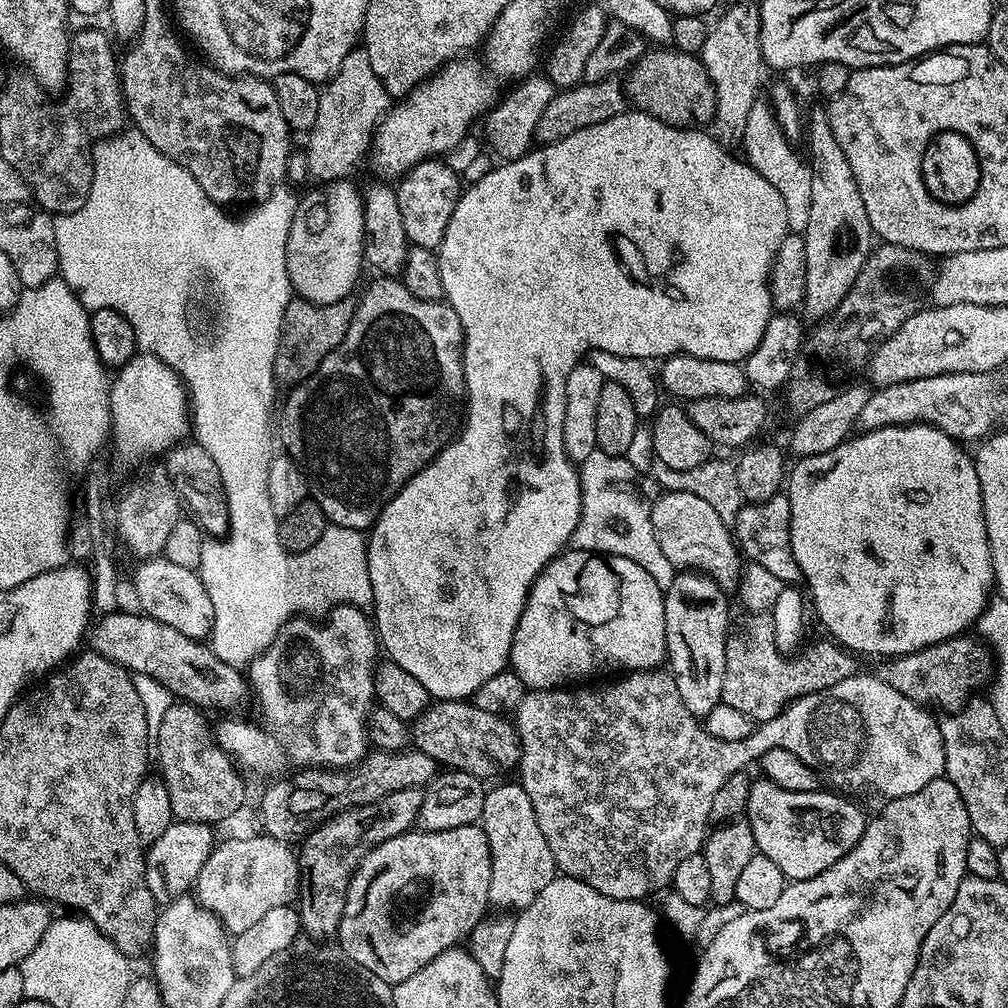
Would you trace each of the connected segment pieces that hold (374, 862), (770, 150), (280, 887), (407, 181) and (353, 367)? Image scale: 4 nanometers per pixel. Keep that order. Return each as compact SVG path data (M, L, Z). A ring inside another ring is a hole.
M476 824L441 832L409 830L382 842L362 858L350 878L338 929L340 951L358 966L366 966L370 974L378 974L382 982L393 986L406 982L410 974L418 974L438 954L463 945L471 937L474 926L485 919L484 911L490 908L491 869L490 846L484 829Z
M757 102L750 110L750 118L746 118L746 130L742 143L744 143L743 159L747 160L748 165L754 170L758 170L758 174L762 174L762 178L766 178L766 182L770 182L774 190L778 190L778 194L782 194L789 229L796 234L803 233L808 221L812 173L807 163L802 162L801 157L799 160L792 153L793 145L784 135L784 131L776 125L776 118L767 103Z
M267 834L259 835L217 843L194 885L195 899L219 918L229 934L255 926L269 910L292 904L298 896L300 861L297 853L293 849L291 852L288 849L291 847L281 840Z
M438 158L423 160L399 177L395 185L398 211L402 213L402 226L406 226L408 239L415 247L439 249L450 214L454 214L454 206L460 201L460 180L458 173Z
M376 278L376 281L364 292L364 297L359 297L356 313L350 322L350 330L338 342L330 354L324 356L323 362L314 370L312 376L307 376L299 384L291 389L292 392L284 400L284 409L278 412L278 436L284 439L283 451L295 460L296 465L304 472L308 479L308 495L322 506L325 521L337 528L371 529L376 521L376 515L384 508L384 505L394 498L394 494L406 481L418 470L422 470L431 462L444 445L457 435L462 424L462 405L466 400L464 390L464 331L462 324L458 322L458 314L446 302L439 300L423 300L414 298L410 290L396 278Z

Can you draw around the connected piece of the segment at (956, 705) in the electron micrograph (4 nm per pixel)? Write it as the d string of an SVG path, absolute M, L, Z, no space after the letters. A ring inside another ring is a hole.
M972 634L951 636L938 644L919 648L916 652L907 652L905 656L894 656L883 661L878 669L882 682L894 686L906 698L921 706L937 704L946 710L960 710L977 690L989 683L994 672L994 656L983 640Z

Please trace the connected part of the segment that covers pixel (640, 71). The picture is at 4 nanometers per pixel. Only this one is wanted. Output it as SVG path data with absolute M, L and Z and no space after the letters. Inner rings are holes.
M656 50L645 51L639 56L623 77L624 94L629 105L647 112L654 120L666 122L671 128L711 125L716 95L708 76L660 76L660 56L652 51Z

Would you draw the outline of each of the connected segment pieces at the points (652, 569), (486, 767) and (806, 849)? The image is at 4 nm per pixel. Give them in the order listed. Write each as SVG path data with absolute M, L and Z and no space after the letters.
M594 450L586 457L578 468L580 474L580 521L576 523L576 529L572 531L570 541L573 549L581 552L595 552L609 556L621 556L630 558L630 562L638 562L658 586L668 589L674 569L670 558L662 554L662 546L658 546L658 538L654 538L654 526L652 525L653 493L648 493L644 485L645 473L639 472L627 456L611 456L605 452Z
M436 700L429 703L428 709L410 724L410 740L419 751L426 753L431 760L435 760L437 765L443 766L445 769L453 772L465 772L471 776L478 776L481 778L489 778L488 776L500 776L503 772L508 772L517 767L520 762L520 739L516 737L516 730L511 719L504 716L495 716L494 714L486 714L486 710L478 710L478 706L474 706L468 700Z
M763 778L751 781L746 819L754 834L756 851L770 858L788 882L822 874L822 870L845 856L864 833L866 815L858 805L847 800L847 795L816 791L782 790L782 786Z

